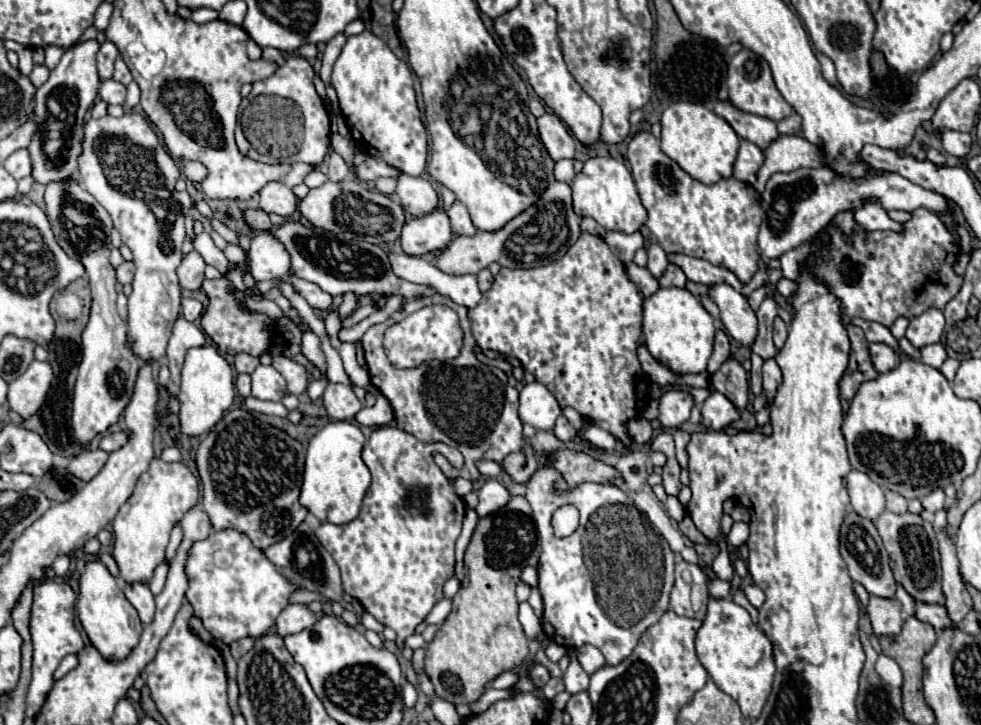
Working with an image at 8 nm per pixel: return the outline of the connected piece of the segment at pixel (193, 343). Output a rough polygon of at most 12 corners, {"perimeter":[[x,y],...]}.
{"perimeter":[[179,317],[167,345],[171,395],[179,393],[187,349],[205,345],[205,333]]}

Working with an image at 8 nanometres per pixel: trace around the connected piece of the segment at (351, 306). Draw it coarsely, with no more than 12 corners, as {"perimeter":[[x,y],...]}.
{"perimeter":[[345,293],[339,307],[341,319],[355,311],[355,293]]}

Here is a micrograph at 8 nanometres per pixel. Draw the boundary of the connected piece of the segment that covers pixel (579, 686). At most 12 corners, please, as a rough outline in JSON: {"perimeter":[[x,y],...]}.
{"perimeter":[[569,651],[569,667],[563,673],[565,689],[573,693],[589,687],[589,675],[577,655]]}

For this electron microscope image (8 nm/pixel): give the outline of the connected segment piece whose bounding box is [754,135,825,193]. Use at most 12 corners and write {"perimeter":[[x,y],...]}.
{"perimeter":[[781,135],[765,149],[754,188],[779,171],[823,167],[825,151],[803,135]]}

